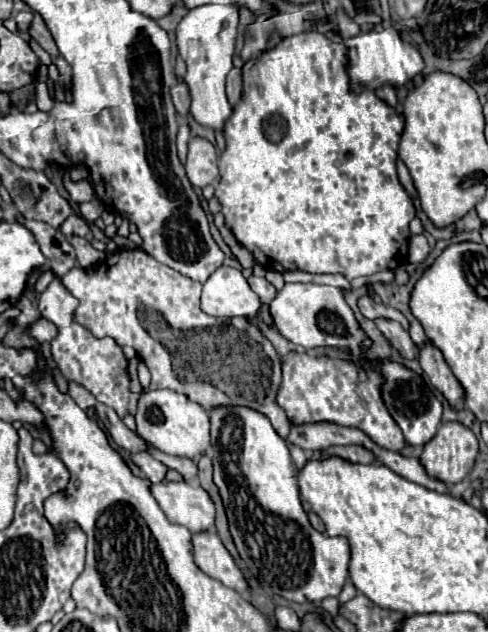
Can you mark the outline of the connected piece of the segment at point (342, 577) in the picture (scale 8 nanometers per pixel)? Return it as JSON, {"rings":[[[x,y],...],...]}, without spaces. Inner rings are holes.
{"rings":[[[216,406],[210,410],[210,422],[212,444],[206,456],[214,464],[214,484],[220,490],[224,510],[228,516],[230,534],[246,568],[252,574],[256,574],[258,570],[258,580],[264,590],[270,590],[272,594],[278,594],[298,604],[320,602],[328,596],[338,596],[348,578],[348,540],[342,536],[330,538],[312,528],[300,504],[296,468],[292,464],[292,456],[284,438],[280,438],[278,432],[274,432],[270,420],[262,416],[262,412],[246,406]]]}

